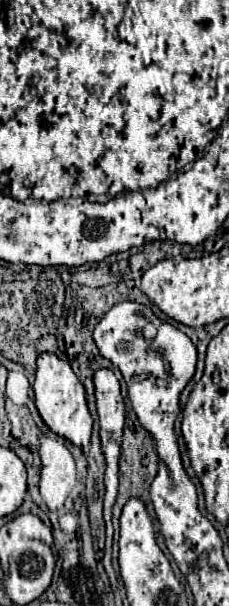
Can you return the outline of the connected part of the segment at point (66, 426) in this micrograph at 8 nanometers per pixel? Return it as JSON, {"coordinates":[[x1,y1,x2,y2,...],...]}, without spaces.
{"coordinates":[[41,353,37,357,37,373,35,373,35,405,39,415,43,417,45,425,59,437,69,439,75,447,89,447,91,445,91,431,93,431,93,417,87,407,87,393,83,383,73,373,67,361,61,361,53,353]]}

